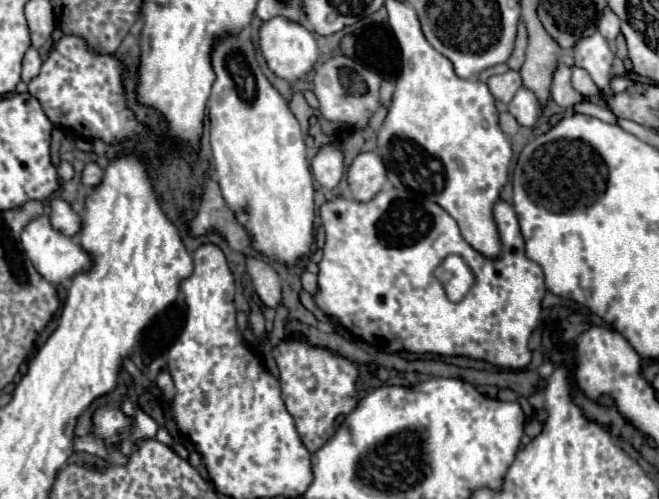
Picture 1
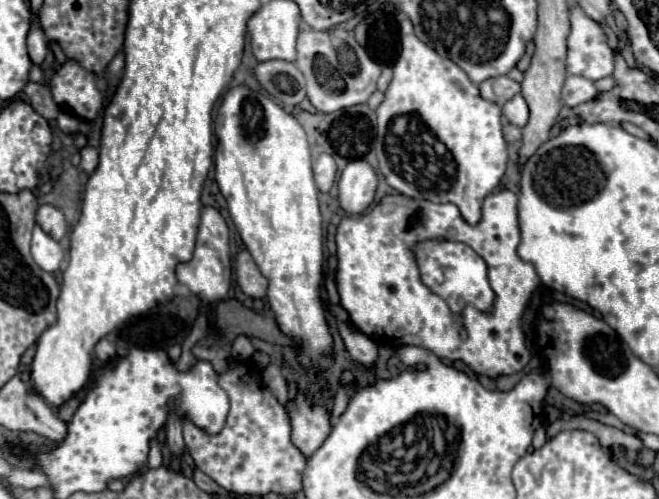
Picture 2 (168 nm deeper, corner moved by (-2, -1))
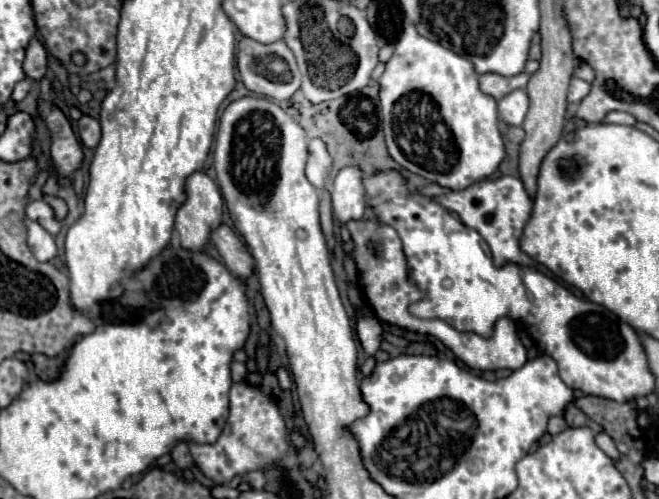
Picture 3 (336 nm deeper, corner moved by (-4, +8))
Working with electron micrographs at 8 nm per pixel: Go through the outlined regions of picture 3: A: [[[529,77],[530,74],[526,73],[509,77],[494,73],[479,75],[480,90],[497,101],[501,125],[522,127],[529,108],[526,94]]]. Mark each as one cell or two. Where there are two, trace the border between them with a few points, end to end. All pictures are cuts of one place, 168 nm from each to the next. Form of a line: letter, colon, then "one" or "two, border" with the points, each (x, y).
A: two, border (525, 89), (513, 89), (497, 101)

